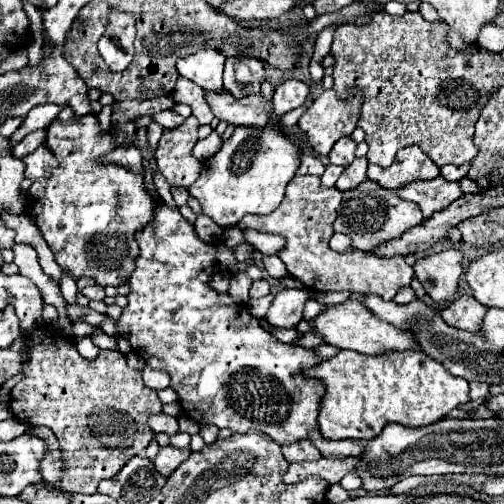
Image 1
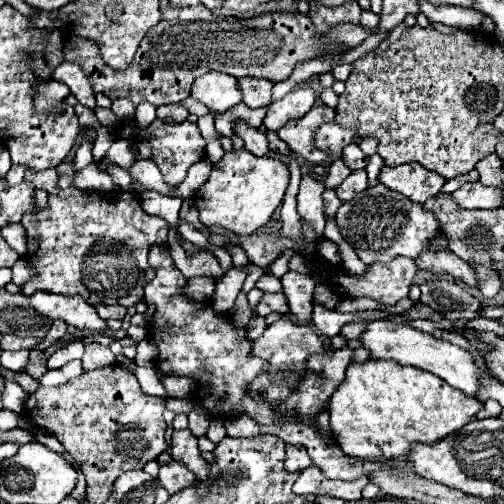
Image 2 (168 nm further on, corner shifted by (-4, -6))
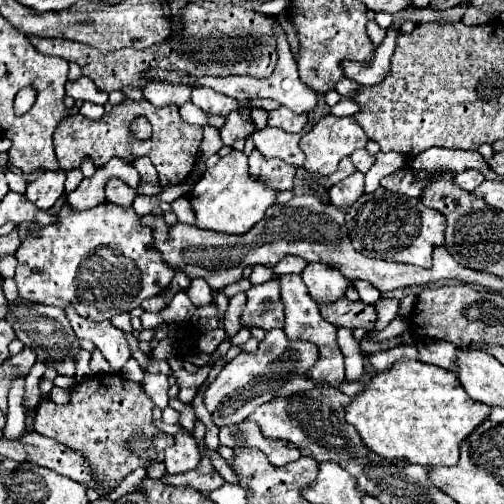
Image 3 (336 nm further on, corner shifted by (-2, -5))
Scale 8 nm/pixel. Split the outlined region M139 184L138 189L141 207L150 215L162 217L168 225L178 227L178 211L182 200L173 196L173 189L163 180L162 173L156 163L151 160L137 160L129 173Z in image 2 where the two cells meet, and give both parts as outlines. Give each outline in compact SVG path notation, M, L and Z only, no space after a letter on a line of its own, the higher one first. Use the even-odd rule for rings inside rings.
M137 160L128 174L139 184L140 190L157 191L165 196L173 196L174 187L165 183L160 169L151 160Z
M142 190L139 193L141 207L150 215L162 217L168 225L178 227L178 211L182 205L182 200L174 196L165 196L157 191Z

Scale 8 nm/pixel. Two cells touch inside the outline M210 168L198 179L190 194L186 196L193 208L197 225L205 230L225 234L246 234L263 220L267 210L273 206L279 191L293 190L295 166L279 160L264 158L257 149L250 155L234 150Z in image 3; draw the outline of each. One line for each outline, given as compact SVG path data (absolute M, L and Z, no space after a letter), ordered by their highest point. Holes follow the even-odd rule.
M252 149L251 154L247 155L247 162L250 174L264 181L274 191L293 190L295 166L279 158L264 158L257 149Z
M234 150L219 160L215 166L207 168L186 198L196 214L198 227L225 234L246 234L263 220L279 191L274 191L264 181L250 174L247 154L244 152Z

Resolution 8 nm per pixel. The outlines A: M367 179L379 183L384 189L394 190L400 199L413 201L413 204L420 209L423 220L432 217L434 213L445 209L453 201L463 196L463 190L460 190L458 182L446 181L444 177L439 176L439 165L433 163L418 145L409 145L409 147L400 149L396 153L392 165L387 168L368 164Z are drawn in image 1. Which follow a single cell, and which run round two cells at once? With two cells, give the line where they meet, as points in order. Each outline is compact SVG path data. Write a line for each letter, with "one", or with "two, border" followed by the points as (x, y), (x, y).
A: two, border (438, 176), (436, 175), (426, 180), (412, 180), (394, 190)

